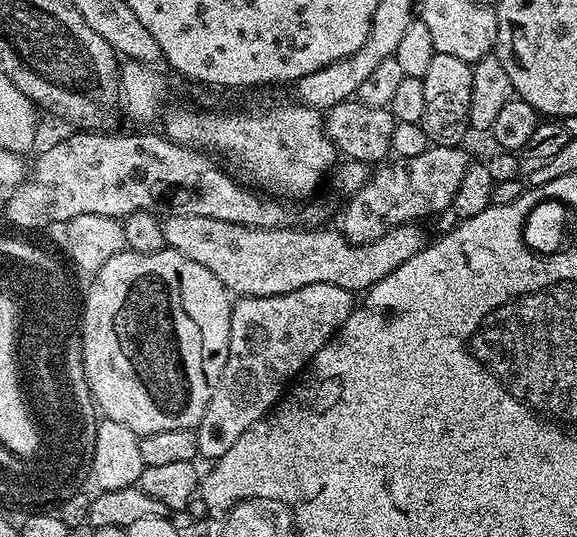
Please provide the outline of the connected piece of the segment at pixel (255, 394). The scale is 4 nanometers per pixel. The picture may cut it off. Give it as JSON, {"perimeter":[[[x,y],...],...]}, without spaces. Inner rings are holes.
{"perimeter":[[[313,283],[297,291],[268,297],[239,297],[231,306],[229,359],[225,363],[225,371],[201,423],[195,429],[199,457],[208,457],[208,462],[213,463],[218,457],[225,455],[225,451],[229,451],[229,447],[233,447],[233,443],[237,443],[237,439],[241,439],[241,435],[245,435],[245,431],[253,427],[253,423],[276,408],[289,383],[294,382],[310,366],[317,351],[321,351],[321,347],[339,332],[356,305],[356,298],[347,289],[333,283]]]}

